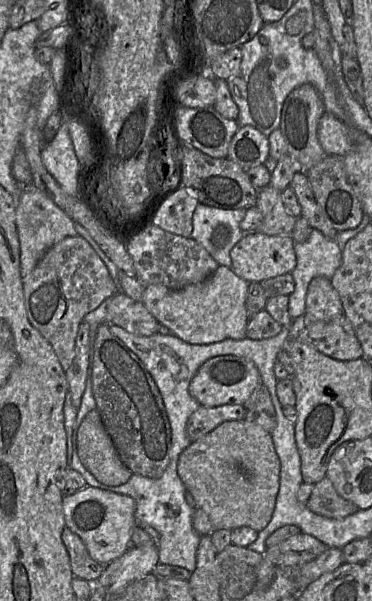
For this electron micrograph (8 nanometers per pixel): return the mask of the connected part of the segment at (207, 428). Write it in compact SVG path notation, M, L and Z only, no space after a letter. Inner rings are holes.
M226 404L218 407L200 406L189 418L187 434L195 442L227 421L244 420L246 411L242 405Z

